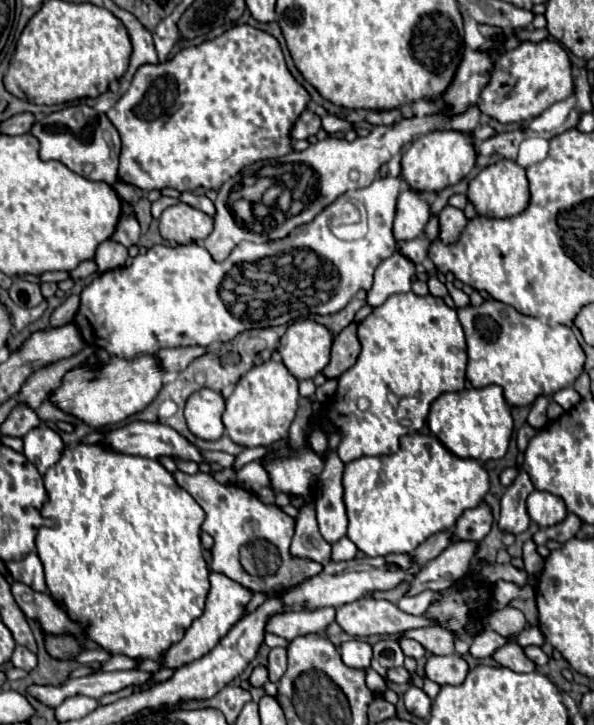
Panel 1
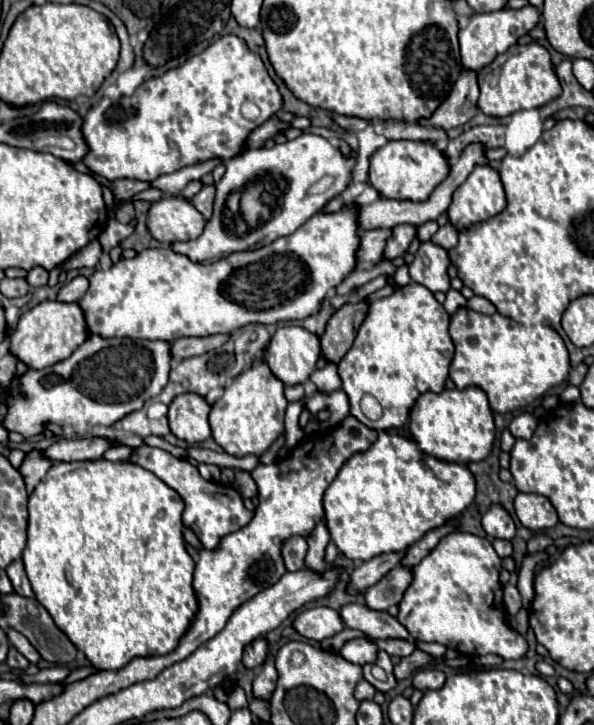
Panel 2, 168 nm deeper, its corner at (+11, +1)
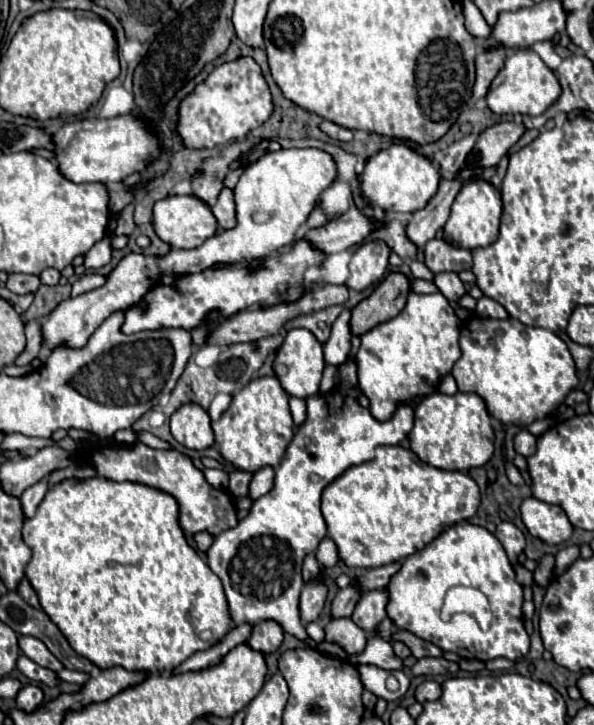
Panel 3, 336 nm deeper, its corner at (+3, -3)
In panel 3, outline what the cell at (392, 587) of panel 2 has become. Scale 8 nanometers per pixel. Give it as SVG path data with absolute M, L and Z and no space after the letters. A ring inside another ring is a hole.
M388 589L366 591L352 613L352 621L366 633L370 633L386 617L386 605L388 605Z

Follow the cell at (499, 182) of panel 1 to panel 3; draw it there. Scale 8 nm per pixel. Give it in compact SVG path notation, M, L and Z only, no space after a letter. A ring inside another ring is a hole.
M468 181L456 195L450 211L450 219L444 225L444 239L456 247L476 249L486 247L498 237L498 225L502 215L500 191L488 181Z

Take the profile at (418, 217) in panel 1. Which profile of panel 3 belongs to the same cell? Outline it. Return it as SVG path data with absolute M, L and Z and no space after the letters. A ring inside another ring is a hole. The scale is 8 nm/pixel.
M368 241L356 249L350 261L350 279L346 281L348 287L354 291L362 291L372 283L378 283L386 275L388 259L392 249L382 241Z

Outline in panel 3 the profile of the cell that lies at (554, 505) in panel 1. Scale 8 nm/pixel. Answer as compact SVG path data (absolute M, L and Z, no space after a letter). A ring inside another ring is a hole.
M528 497L522 501L522 521L530 535L548 545L558 545L572 535L572 525L562 507Z

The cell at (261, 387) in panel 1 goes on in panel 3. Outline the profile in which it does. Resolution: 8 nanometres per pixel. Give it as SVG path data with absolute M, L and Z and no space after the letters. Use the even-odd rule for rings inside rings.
M258 377L236 393L228 411L212 423L222 457L242 471L258 471L266 465L276 467L294 437L288 399L288 393L282 389L276 377Z

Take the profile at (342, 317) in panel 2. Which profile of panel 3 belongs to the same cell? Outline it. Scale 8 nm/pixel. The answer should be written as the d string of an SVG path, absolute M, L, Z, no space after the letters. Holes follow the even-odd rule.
M390 273L370 297L360 301L352 309L350 331L352 335L364 335L366 331L374 329L380 323L394 319L410 293L410 281L400 273Z

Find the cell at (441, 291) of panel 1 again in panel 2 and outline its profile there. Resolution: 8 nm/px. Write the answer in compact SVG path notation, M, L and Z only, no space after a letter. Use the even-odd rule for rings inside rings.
M426 241L420 245L414 263L410 265L410 277L414 283L420 283L424 287L428 287L432 293L442 291L446 293L450 289L450 277L448 277L448 253Z

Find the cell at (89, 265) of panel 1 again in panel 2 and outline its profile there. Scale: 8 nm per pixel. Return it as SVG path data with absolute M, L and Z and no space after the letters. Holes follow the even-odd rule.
M34 267L28 271L28 277L26 281L32 285L32 287L42 287L48 283L48 271L44 267Z

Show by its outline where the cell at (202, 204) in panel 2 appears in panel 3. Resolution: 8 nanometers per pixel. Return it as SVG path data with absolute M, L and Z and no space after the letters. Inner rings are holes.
M224 187L218 195L216 205L212 207L212 215L218 219L218 225L222 229L230 229L236 225L236 217L234 217L234 197L232 197L232 189Z

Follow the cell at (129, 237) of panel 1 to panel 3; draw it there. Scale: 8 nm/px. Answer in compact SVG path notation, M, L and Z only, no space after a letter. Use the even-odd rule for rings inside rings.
M85 273L80 279L76 279L76 281L72 283L72 297L82 295L82 293L88 293L88 291L92 291L92 289L98 289L98 287L102 287L104 283L106 283L106 275Z

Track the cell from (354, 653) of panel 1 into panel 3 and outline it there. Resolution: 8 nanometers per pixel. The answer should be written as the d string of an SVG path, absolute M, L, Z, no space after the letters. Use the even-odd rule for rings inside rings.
M370 637L364 651L360 655L352 655L348 661L354 665L376 665L386 671L402 669L402 659L398 659L392 645L380 637Z

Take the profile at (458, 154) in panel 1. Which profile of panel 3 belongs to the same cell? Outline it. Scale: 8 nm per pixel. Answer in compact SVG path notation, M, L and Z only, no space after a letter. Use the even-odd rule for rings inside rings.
M392 145L388 149L378 151L366 161L360 179L362 179L362 193L370 201L370 205L378 205L384 211L414 213L424 209L432 199L432 195L436 195L442 175L440 169L428 157L412 151L406 145Z

